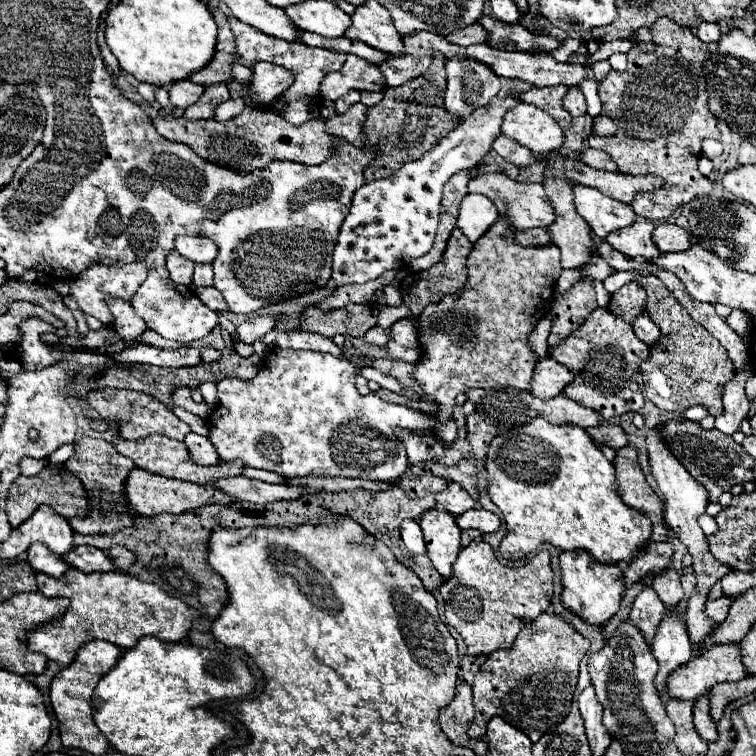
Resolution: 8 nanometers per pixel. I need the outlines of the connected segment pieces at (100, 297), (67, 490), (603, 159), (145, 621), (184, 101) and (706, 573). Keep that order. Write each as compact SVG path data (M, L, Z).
M133 262L133 264L121 264L121 266L105 266L105 264L93 264L91 268L87 268L85 272L81 272L79 276L75 276L69 286L71 286L71 294L75 296L79 308L85 314L91 314L95 318L99 318L103 322L103 326L111 326L113 318L109 308L105 306L105 298L115 296L115 298L123 298L123 300L131 300L131 296L135 294L135 290L143 284L148 274L148 270L144 264Z
M61 464L49 466L37 476L21 476L11 484L11 488L7 492L9 524L13 528L17 528L41 504L49 504L53 510L57 510L61 516L65 516L69 520L75 518L75 516L85 516L85 512L89 512L89 500L85 498L85 486L81 484L81 480L77 480L77 476L73 476L69 470L61 468Z
M587 148L579 154L581 162L585 162L587 166L591 168L599 168L599 170L609 170L609 172L617 172L617 166L615 162L603 152L603 150L593 150L593 148Z
M69 568L61 578L37 574L37 586L45 596L65 596L71 600L71 604L61 618L43 624L39 630L29 630L27 648L31 652L41 652L49 660L63 666L71 664L77 648L95 638L107 640L125 650L133 648L139 638L149 634L163 642L179 642L191 628L191 622L199 616L195 608L189 608L181 600L167 596L159 586L141 582L121 572L83 574L77 568Z
M179 80L171 86L169 96L171 96L171 104L179 110L185 110L187 106L191 106L193 102L197 102L201 98L201 94L205 92L205 86L201 84L193 84L189 80Z
M649 430L647 432L647 450L649 450L649 466L651 466L651 474L661 490L661 496L663 496L663 502L665 502L665 524L679 536L679 540L687 546L689 554L693 556L693 570L695 570L695 576L697 576L697 586L691 594L691 598L687 600L687 608L685 608L685 622L687 622L687 632L689 632L689 638L693 640L695 646L699 646L707 634L715 628L715 624L705 616L703 608L705 608L705 602L707 602L707 594L709 590L713 588L713 584L717 580L721 580L731 568L717 562L717 558L711 554L709 550L709 542L707 542L707 536L705 532L701 530L699 526L699 516L705 514L705 508L709 504L707 500L707 492L701 484L697 484L693 480L693 476L683 468L683 464L679 464L675 460L675 456L665 448L663 440L661 440L661 432L655 430Z

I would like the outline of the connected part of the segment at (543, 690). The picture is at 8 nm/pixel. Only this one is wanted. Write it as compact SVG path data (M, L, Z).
M549 612L537 616L537 620L529 622L519 632L513 648L489 654L477 672L471 686L475 718L473 724L469 724L467 734L471 738L481 738L493 716L501 716L505 722L525 732L533 742L551 732L571 710L579 678L579 662L589 652L589 646L589 640L567 624L567 620L561 620L561 616Z

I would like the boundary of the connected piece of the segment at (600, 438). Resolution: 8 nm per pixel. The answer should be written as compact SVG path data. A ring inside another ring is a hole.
M599 424L595 428L589 428L587 434L595 442L609 446L609 448L615 448L615 450L621 450L627 444L627 436L625 436L623 428L617 426L617 424Z

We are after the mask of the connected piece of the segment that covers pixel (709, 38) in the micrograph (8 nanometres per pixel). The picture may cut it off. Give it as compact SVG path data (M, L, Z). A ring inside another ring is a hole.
M701 22L699 26L697 26L697 36L703 40L703 42L707 42L707 44L711 44L711 42L717 42L719 40L719 26L717 24L709 24L709 22Z

